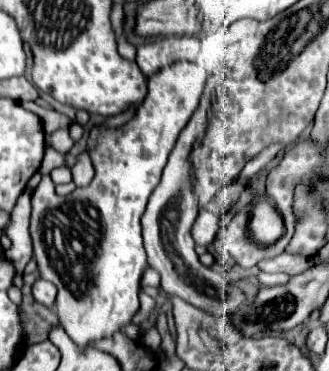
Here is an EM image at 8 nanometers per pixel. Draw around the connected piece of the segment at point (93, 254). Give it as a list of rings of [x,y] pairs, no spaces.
[[[178,62],[156,72],[148,80],[148,94],[136,108],[134,118],[116,130],[106,130],[100,138],[100,144],[90,152],[96,176],[86,188],[76,188],[68,196],[58,196],[52,192],[52,180],[44,176],[32,194],[30,234],[34,240],[34,258],[38,262],[40,276],[56,284],[56,314],[66,334],[80,348],[90,348],[96,340],[122,332],[122,328],[132,322],[134,314],[140,308],[140,280],[148,268],[148,256],[142,246],[140,218],[146,210],[152,190],[160,182],[162,170],[168,162],[172,146],[178,140],[178,134],[198,108],[204,84],[206,76],[196,64],[190,62]]]

